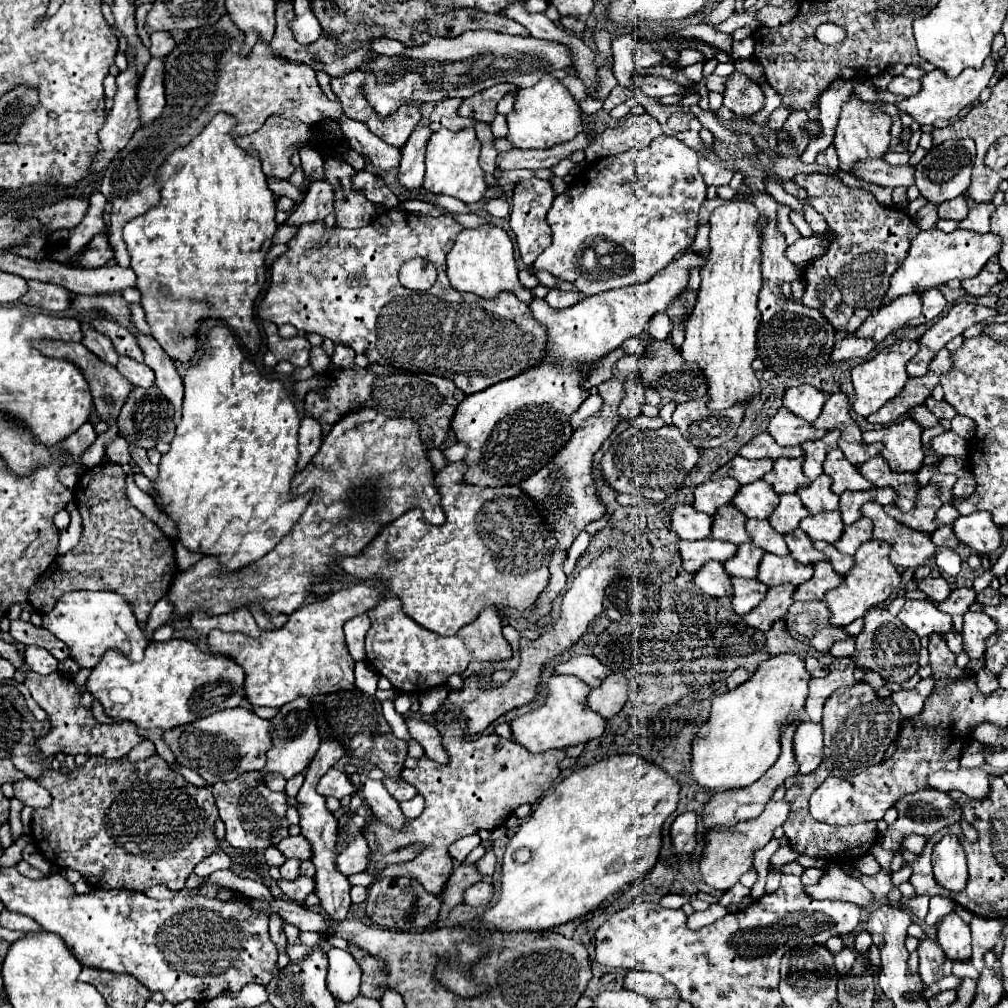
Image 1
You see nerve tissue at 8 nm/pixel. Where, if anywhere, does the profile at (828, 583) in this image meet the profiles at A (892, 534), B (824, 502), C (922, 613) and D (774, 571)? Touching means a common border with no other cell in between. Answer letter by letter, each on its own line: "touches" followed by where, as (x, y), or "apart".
A: apart
B: apart
C: apart
D: touches (808, 579)

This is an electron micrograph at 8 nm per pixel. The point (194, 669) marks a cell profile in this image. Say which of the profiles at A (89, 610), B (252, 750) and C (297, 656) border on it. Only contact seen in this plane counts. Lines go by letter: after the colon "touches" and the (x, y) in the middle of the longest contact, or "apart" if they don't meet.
A: touches (124, 654)
B: touches (205, 716)
C: touches (239, 665)

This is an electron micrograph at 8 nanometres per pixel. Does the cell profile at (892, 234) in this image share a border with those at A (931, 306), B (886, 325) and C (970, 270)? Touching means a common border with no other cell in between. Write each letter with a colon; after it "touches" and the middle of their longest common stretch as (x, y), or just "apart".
A: apart
B: touches (868, 317)
C: touches (897, 268)

